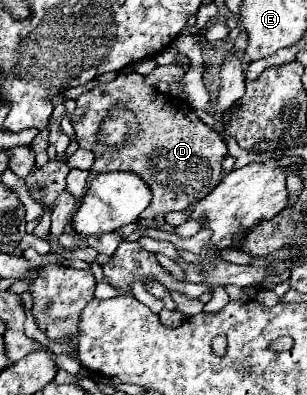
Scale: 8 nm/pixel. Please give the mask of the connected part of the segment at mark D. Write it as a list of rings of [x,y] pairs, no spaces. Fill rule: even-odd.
[[[138,72],[118,74],[112,82],[80,94],[76,98],[76,106],[86,108],[86,114],[74,122],[74,132],[78,136],[78,146],[94,152],[92,172],[102,174],[112,170],[130,170],[140,174],[152,188],[152,202],[140,214],[140,218],[152,220],[158,214],[184,210],[188,204],[202,200],[220,182],[222,160],[228,154],[222,136],[204,124],[188,104],[152,88],[146,82],[146,76]],[[118,100],[138,116],[142,130],[126,146],[110,148],[96,140],[96,132],[102,118],[106,118],[110,104]]]

